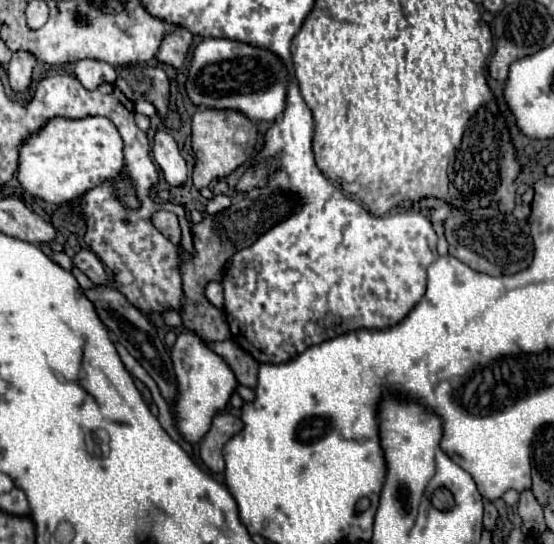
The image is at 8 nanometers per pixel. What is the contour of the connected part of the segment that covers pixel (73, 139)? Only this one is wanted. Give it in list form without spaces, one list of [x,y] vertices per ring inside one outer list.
[[[55,118],[31,136],[19,152],[17,178],[25,192],[51,204],[69,204],[87,190],[113,180],[123,170],[123,140],[107,118],[63,120]]]

